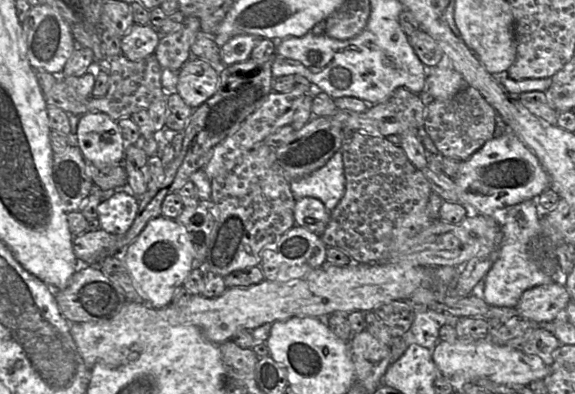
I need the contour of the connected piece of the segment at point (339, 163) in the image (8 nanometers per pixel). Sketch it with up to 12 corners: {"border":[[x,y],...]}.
{"border":[[342,151],[289,182],[296,200],[313,197],[332,211],[345,193]]}

